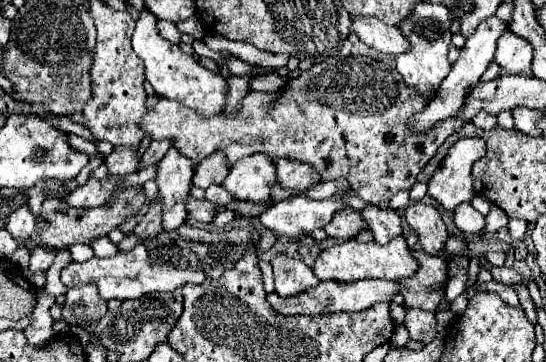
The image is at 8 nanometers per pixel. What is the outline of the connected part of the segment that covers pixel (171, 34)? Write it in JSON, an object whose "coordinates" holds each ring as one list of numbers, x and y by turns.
{"coordinates":[[158,20,158,32,166,38,166,40,170,40,170,42,174,42,174,44,180,44,180,32,178,32,178,28,172,24,172,22,164,22,164,20]]}

